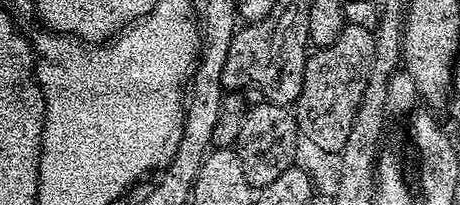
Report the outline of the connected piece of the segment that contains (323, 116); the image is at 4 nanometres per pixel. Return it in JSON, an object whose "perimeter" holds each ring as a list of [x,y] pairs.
{"perimeter":[[[346,23],[332,45],[315,50],[304,65],[302,91],[292,112],[298,123],[298,134],[315,147],[315,152],[337,156],[348,141],[348,132],[360,109],[360,97],[364,97],[364,85],[370,79],[370,66],[374,60],[374,36],[371,29]]]}

